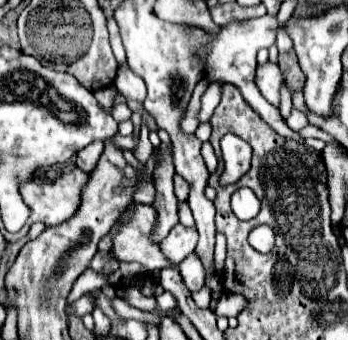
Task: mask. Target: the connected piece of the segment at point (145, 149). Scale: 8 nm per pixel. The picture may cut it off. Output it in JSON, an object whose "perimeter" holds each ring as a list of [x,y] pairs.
{"perimeter":[[[144,123],[141,124],[141,130],[139,134],[139,143],[136,148],[132,151],[134,156],[142,163],[145,163],[148,158],[150,158],[153,152],[153,145],[149,140],[149,132],[148,128]]]}

